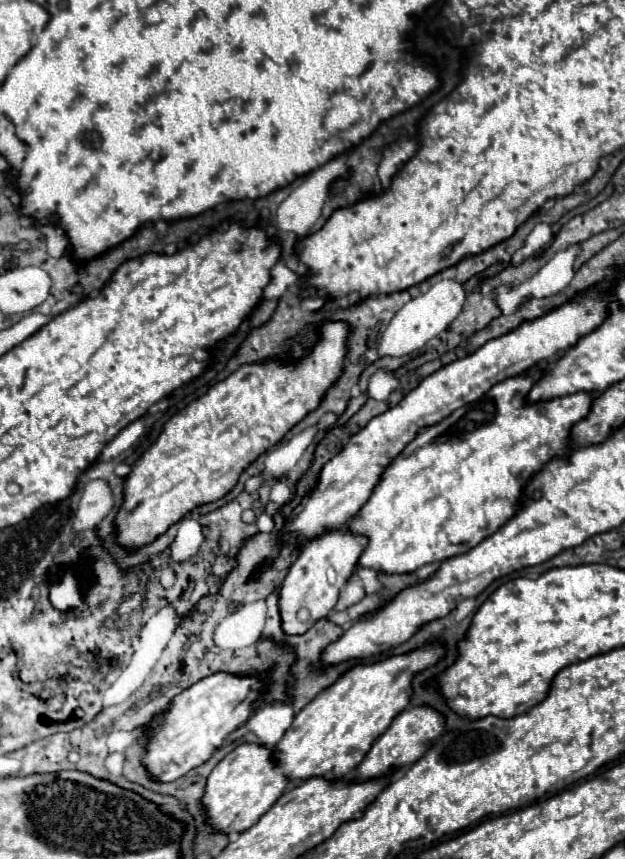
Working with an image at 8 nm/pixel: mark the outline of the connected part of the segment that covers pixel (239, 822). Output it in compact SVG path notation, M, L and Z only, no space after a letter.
M244 743L230 751L208 775L200 803L206 813L206 823L214 831L232 835L250 829L288 787L288 779L280 771L276 771L270 755L272 751L264 749L262 745Z

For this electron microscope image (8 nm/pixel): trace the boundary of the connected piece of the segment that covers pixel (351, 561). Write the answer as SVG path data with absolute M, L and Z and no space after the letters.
M348 529L332 531L324 537L306 543L294 565L290 567L278 595L278 611L282 621L282 631L286 635L302 635L306 633L316 621L324 619L338 601L338 591L346 583L346 579L356 571L356 561L364 551L364 537L352 535Z

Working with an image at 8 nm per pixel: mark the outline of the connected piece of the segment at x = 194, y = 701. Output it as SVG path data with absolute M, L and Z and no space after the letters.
M214 673L176 695L166 711L158 713L150 723L152 727L140 759L148 775L158 783L170 783L208 761L222 741L248 721L250 703L262 693L264 685L266 683L256 677Z

